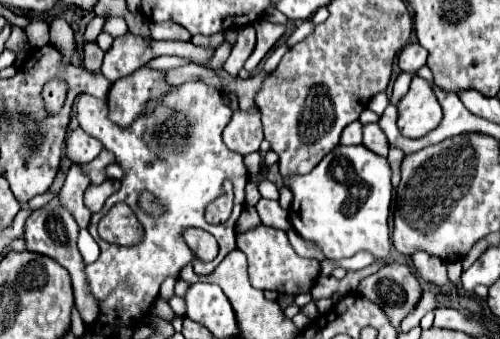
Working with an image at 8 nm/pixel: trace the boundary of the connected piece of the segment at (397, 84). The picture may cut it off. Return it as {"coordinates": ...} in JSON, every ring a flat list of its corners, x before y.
{"coordinates":[[404,71,396,77,396,81,394,81,394,95,392,95,390,103,396,103,396,101,408,91,410,81,412,81,412,75,410,75,410,73,404,73]]}

